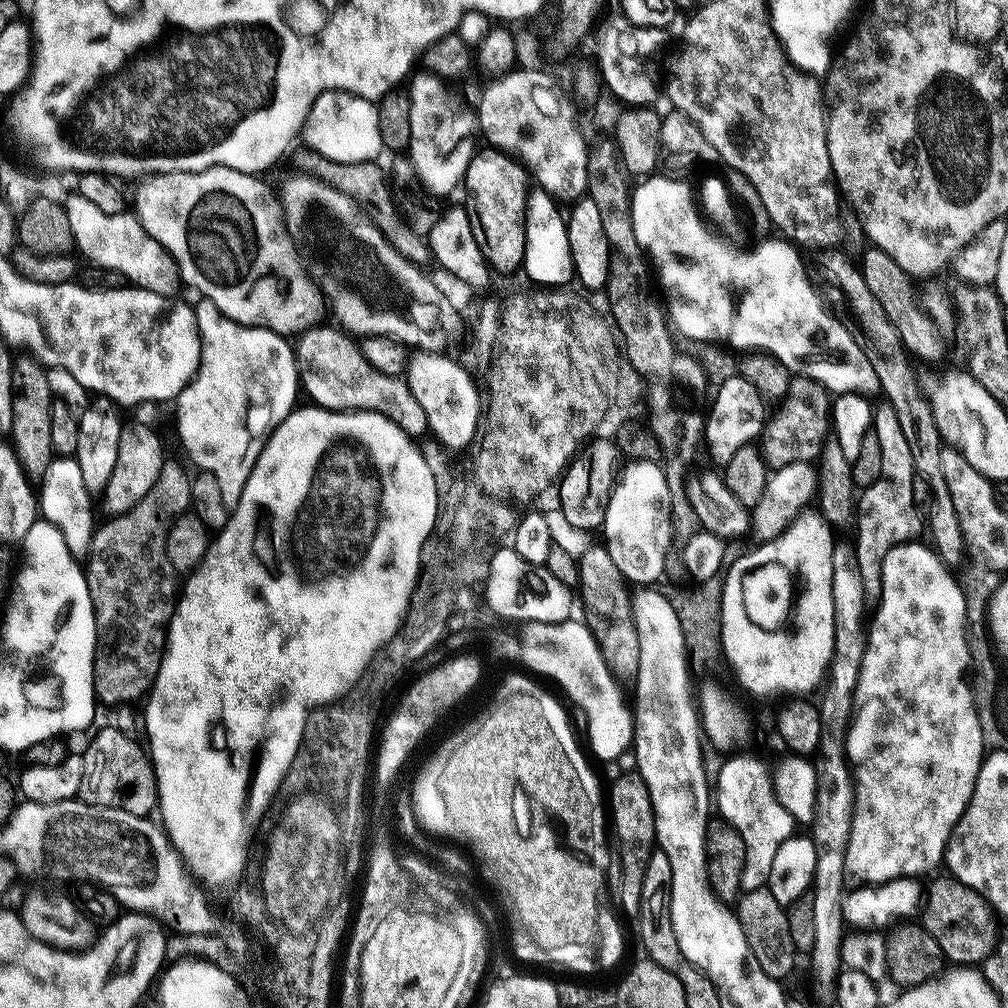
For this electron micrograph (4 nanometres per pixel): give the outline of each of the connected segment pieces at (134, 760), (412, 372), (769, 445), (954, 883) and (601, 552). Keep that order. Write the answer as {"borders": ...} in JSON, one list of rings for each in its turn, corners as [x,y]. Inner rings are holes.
{"borders":[[[[110,726],[114,728],[99,729],[90,742],[89,749],[83,754],[84,773],[80,783],[79,799],[85,800],[94,806],[106,806],[126,810],[126,814],[135,816],[151,817],[157,811],[158,801],[156,798],[156,772],[152,769],[151,755],[146,751],[145,745],[140,744],[123,727]]],[[[413,351],[406,360],[406,383],[410,394],[414,394],[418,406],[422,406],[426,414],[427,431],[433,432],[448,448],[464,448],[472,439],[472,443],[477,439],[478,429],[482,424],[482,392],[481,389],[480,392],[476,389],[474,381],[468,380],[467,370],[448,356],[451,355],[444,352]]],[[[793,375],[789,379],[784,399],[779,401],[777,408],[780,409],[773,416],[771,413],[767,417],[762,439],[758,444],[767,467],[773,469],[790,466],[790,462],[815,461],[820,455],[825,437],[830,433],[830,393],[828,389],[824,388],[818,380],[812,380],[808,376]]],[[[950,874],[943,875],[926,888],[922,917],[924,929],[938,942],[945,961],[953,962],[955,965],[971,966],[983,962],[987,960],[994,947],[994,937],[998,932],[997,913],[979,892],[975,892],[962,881],[955,880]]],[[[605,545],[590,547],[581,554],[578,563],[578,596],[582,598],[583,621],[592,631],[593,641],[613,676],[620,682],[631,681],[638,674],[638,630],[634,626],[629,585]]]]}

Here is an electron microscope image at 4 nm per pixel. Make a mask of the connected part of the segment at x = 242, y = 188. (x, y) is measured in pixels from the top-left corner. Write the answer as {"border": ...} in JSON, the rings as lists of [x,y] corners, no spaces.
{"border":[[[233,168],[149,176],[136,192],[134,214],[142,222],[146,234],[174,258],[181,281],[187,287],[189,284],[197,288],[203,299],[214,302],[222,315],[242,326],[265,328],[279,336],[292,338],[321,323],[326,296],[323,291],[315,292],[304,284],[296,284],[297,241],[285,223],[284,209],[277,193],[272,193],[260,180],[263,179],[259,175]]]}

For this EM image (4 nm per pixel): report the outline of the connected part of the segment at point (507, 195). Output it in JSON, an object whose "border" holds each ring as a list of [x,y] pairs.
{"border":[[[497,150],[477,151],[472,157],[470,166],[464,175],[463,191],[468,191],[468,217],[470,218],[470,230],[474,230],[474,239],[478,242],[478,250],[486,258],[489,269],[496,272],[521,271],[526,250],[526,230],[524,229],[524,211],[528,201],[530,177],[523,164],[519,160],[513,160],[511,155]]]}

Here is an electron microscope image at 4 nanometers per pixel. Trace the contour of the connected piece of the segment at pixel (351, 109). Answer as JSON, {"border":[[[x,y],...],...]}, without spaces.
{"border":[[[323,92],[314,102],[310,114],[304,123],[302,140],[305,140],[307,147],[320,156],[334,162],[343,164],[367,164],[369,162],[379,161],[380,152],[385,151],[382,142],[382,134],[378,134],[378,122],[380,121],[379,107],[373,101],[355,96],[349,92]]]}

